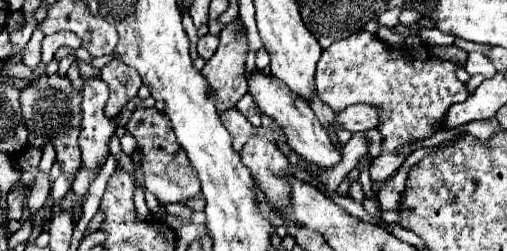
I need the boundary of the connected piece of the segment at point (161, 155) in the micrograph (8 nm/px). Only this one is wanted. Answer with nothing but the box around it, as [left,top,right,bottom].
[127,108,199,204]

